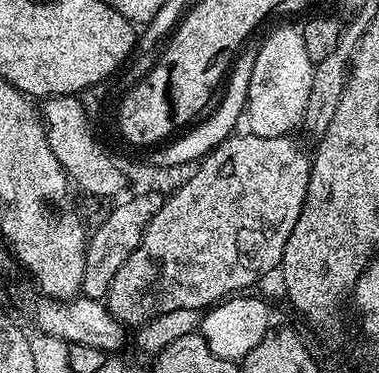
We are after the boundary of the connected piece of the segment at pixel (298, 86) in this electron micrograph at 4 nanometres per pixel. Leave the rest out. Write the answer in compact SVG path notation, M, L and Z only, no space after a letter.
M278 27L262 44L257 44L256 65L249 82L244 123L249 134L280 137L297 132L308 104L315 63L304 49L304 37L295 27Z

